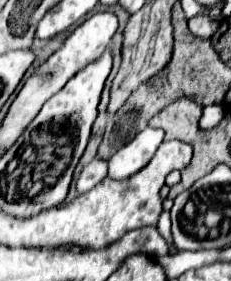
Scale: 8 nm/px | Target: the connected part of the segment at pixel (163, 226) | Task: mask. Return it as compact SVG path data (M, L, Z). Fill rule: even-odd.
M163 210L157 222L157 228L167 243L169 243L169 245L173 245L173 238L171 235L171 219L169 216L170 213Z

